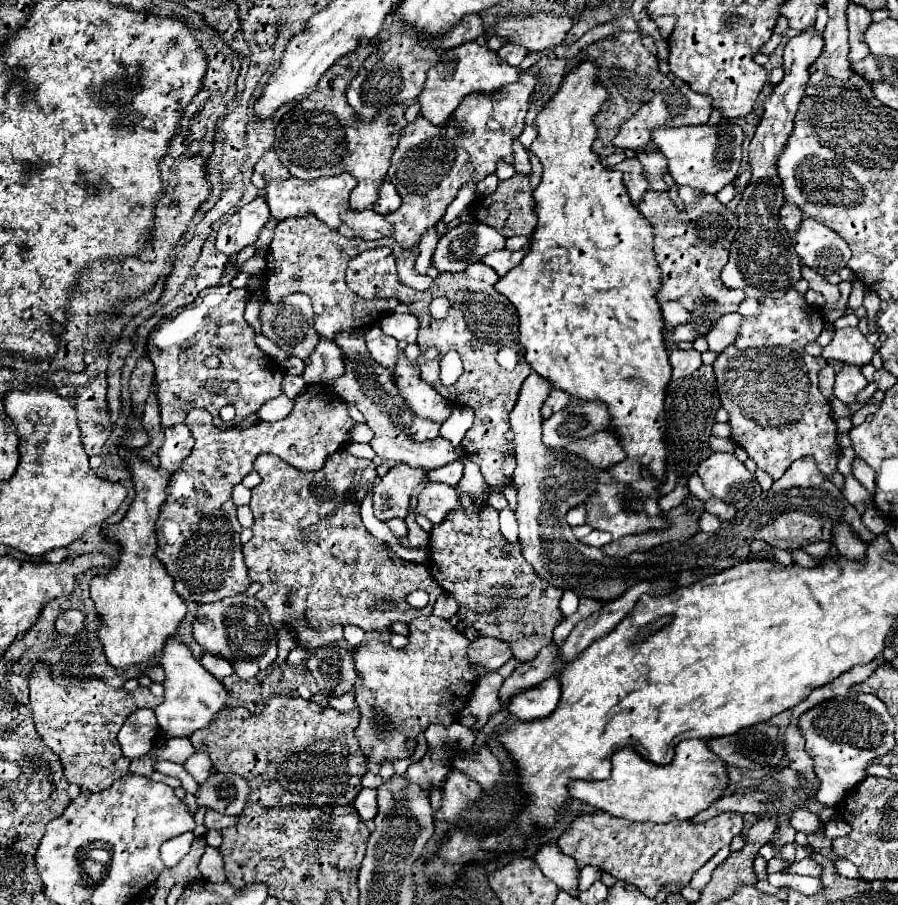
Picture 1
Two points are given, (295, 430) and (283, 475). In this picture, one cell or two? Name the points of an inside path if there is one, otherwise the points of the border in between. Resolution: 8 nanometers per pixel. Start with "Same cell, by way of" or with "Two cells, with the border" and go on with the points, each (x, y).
Two cells, with the border (287, 464), (303, 472), (316, 472), (323, 468), (329, 456), (345, 448)

